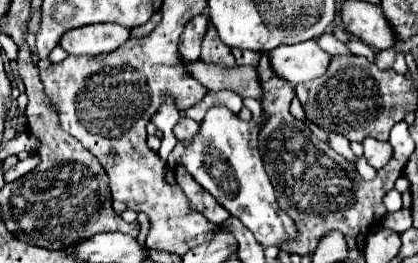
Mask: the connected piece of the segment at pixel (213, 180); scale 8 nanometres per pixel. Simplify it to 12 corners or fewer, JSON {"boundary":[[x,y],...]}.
{"boundary":[[214,105],[170,167],[262,247],[298,237],[258,153],[260,123]]}

